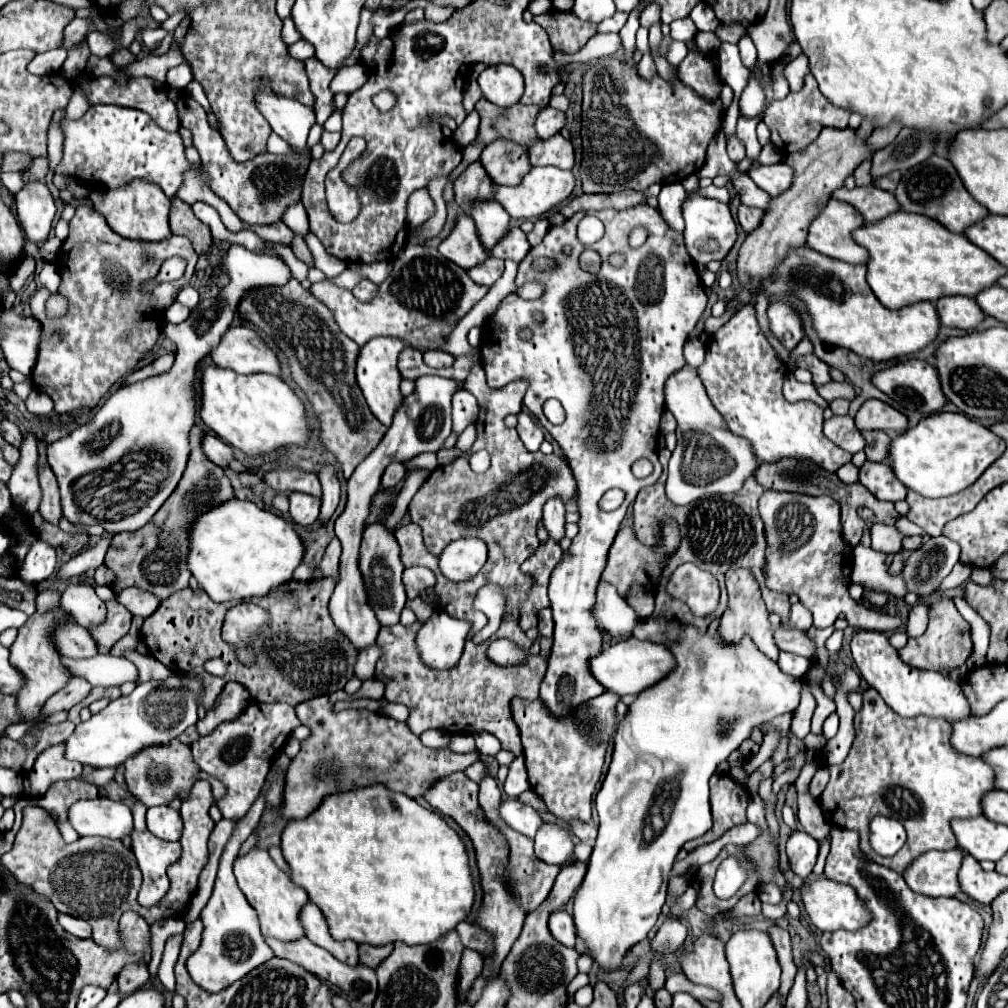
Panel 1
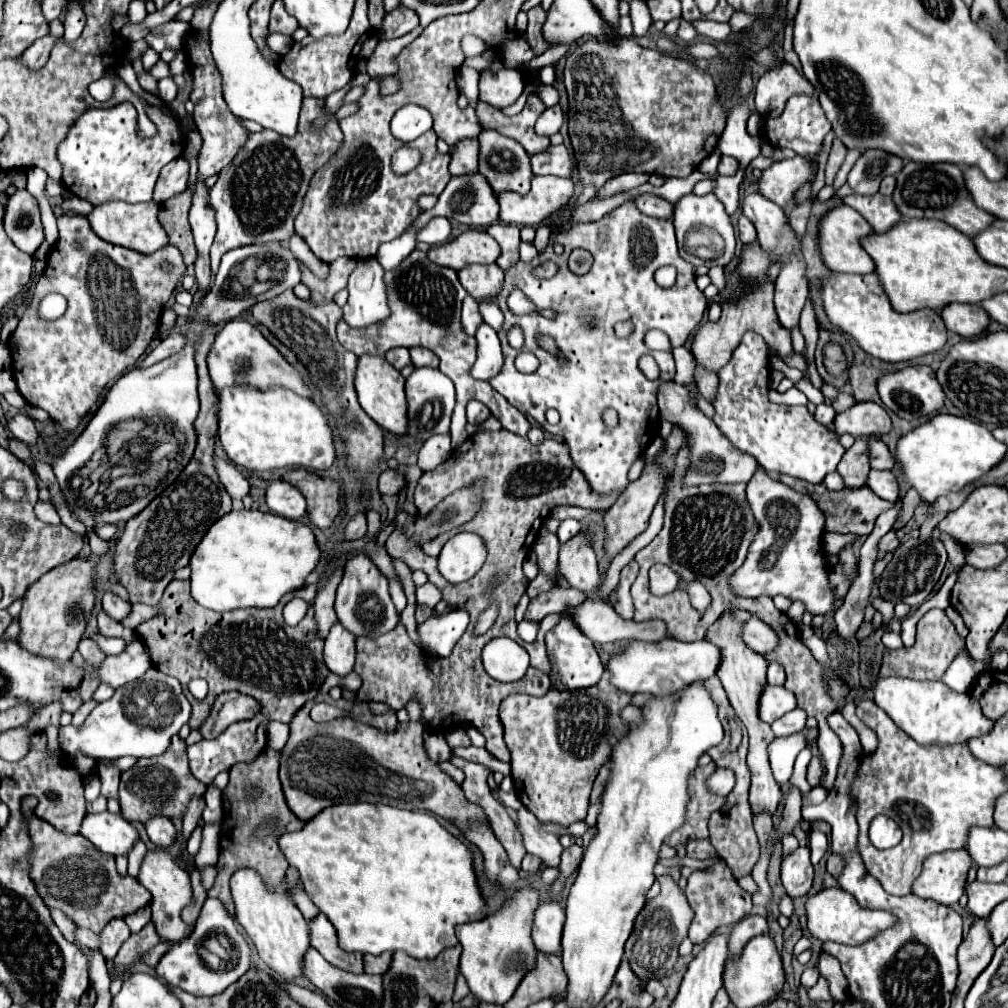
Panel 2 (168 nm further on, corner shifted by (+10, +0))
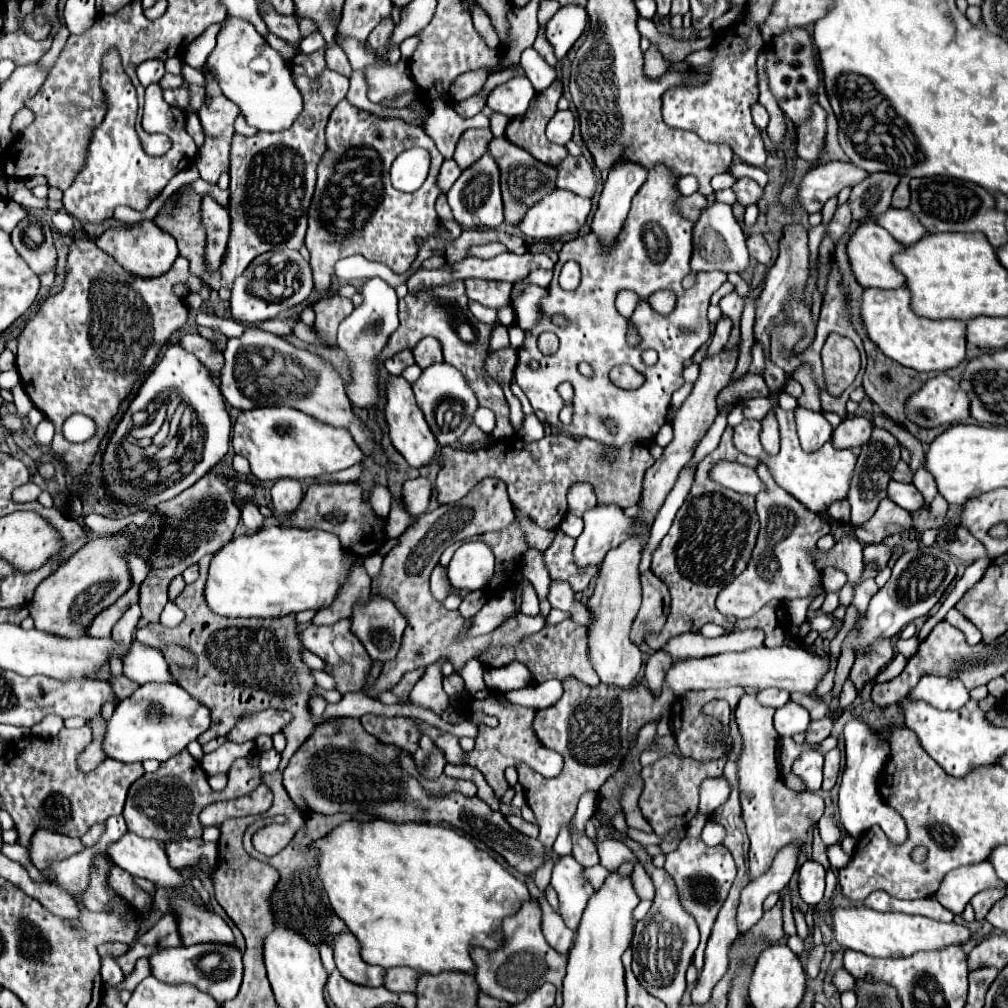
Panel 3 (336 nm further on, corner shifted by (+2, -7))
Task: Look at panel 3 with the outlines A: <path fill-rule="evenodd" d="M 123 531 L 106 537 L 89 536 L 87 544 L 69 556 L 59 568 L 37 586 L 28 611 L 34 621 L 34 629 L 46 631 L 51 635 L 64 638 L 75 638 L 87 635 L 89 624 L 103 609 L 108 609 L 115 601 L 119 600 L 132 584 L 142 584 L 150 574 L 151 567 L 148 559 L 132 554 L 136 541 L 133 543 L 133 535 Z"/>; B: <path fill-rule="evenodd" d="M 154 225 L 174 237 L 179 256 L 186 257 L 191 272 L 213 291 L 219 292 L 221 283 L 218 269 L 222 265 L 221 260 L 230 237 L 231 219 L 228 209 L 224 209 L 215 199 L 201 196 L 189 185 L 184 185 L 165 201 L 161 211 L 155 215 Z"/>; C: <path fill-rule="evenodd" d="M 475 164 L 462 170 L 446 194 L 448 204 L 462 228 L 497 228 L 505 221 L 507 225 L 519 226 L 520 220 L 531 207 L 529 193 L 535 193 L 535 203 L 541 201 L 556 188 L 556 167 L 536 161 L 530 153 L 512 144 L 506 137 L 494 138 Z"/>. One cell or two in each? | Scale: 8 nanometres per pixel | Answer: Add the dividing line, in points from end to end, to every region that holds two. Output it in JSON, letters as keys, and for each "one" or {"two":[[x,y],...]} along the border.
{"A":{"two":[[131,554],[126,558],[126,562],[132,583]]},"B":{"two":[[203,196],[200,211],[205,233],[204,256],[207,264],[213,270],[217,270]]},"C":{"two":[[488,151],[498,165],[499,190],[504,220]]}}

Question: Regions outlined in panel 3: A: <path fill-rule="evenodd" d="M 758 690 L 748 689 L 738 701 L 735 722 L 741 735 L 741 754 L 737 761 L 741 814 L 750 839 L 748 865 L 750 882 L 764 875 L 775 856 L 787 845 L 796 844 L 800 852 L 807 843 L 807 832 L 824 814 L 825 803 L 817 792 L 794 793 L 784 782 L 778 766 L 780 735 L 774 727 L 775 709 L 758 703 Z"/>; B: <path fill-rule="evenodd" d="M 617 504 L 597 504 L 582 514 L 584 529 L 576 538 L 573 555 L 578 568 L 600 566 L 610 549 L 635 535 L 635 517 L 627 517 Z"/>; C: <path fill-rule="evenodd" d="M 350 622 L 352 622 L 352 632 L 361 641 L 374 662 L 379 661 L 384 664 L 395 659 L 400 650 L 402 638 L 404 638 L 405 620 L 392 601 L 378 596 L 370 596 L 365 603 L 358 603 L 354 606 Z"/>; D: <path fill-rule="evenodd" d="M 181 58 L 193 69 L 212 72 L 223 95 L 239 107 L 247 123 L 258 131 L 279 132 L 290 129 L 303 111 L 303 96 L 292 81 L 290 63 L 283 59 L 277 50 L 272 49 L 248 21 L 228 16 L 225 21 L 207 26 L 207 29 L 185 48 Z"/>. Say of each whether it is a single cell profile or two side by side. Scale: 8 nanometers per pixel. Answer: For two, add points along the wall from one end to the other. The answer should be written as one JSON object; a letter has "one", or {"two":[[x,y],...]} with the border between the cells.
{"A":"one","B":"one","C":"one","D":{"two":[[225,21],[215,37],[214,47],[201,65],[201,68]]}}

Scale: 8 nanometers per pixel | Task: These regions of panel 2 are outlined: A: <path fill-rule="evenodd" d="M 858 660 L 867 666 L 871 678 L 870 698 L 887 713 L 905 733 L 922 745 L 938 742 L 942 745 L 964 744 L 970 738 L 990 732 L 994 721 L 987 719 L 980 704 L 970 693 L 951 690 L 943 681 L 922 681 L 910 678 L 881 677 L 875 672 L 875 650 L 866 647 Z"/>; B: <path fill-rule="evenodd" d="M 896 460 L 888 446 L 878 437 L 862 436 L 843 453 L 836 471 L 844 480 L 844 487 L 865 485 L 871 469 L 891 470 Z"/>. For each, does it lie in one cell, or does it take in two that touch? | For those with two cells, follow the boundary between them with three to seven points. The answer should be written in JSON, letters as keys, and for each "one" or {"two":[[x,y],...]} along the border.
{"A":"one","B":{"two":[[874,438],[867,442],[868,460],[872,468]]}}

